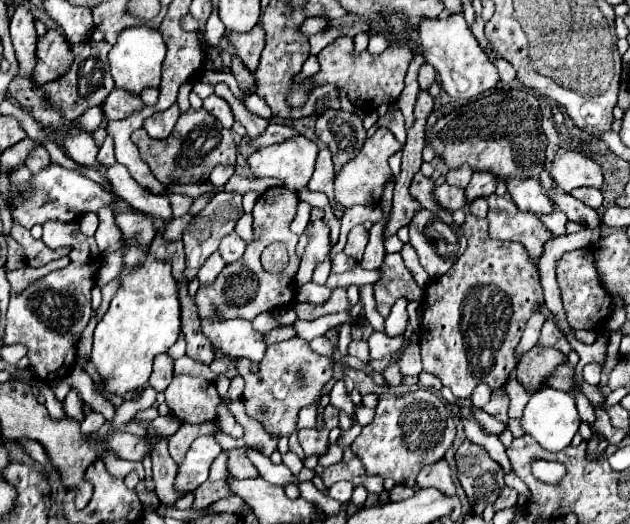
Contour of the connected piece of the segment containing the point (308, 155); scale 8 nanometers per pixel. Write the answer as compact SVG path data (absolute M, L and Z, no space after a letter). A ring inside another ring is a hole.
M300 136L282 144L260 148L248 156L246 162L256 178L278 178L284 186L288 186L288 190L298 192L308 184L316 156L316 144Z

